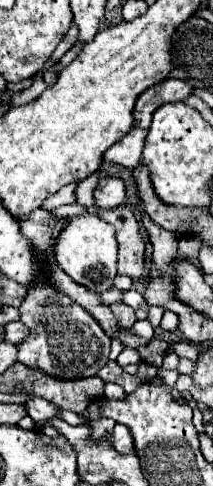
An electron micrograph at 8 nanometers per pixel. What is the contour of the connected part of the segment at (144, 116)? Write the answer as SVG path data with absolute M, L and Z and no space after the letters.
M164 79L162 83L156 83L148 87L140 97L136 99L134 105L134 127L148 129L150 127L150 117L158 105L170 103L170 101L184 101L190 95L192 87L186 85L180 79Z

